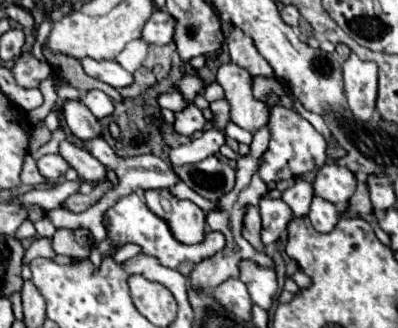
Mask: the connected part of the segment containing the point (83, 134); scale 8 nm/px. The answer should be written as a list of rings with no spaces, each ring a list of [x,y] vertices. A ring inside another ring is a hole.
[[[66,101],[62,105],[62,115],[66,125],[80,141],[90,141],[102,135],[100,121],[90,113],[90,109],[80,101]]]

